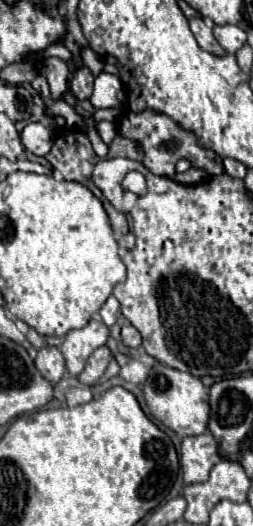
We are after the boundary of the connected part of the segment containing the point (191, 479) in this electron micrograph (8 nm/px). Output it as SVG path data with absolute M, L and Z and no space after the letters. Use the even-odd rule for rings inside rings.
M205 431L195 437L185 437L181 441L181 471L183 471L183 481L189 483L203 483L209 479L209 471L215 463L219 463L221 457L217 453L217 441L215 437Z

